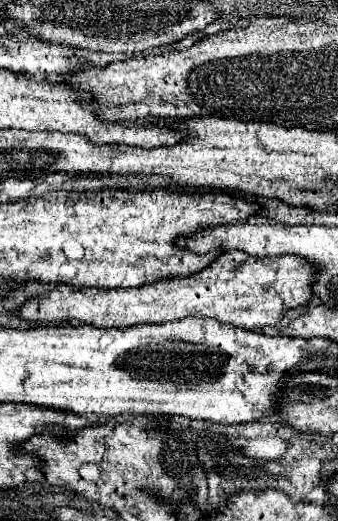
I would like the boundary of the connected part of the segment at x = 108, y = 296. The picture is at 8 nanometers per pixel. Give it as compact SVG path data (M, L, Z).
M226 251L222 253L212 267L206 267L204 271L190 275L190 277L174 277L158 283L148 283L142 287L117 289L99 288L74 288L73 291L48 291L42 299L28 299L18 309L18 319L26 323L88 323L94 327L130 327L130 325L142 325L142 323L168 323L178 321L184 317L212 317L222 323L230 323L244 329L256 329L274 325L282 319L282 313L300 307L312 299L310 283L314 281L314 269L308 265L308 261L302 261L300 257L282 255L282 257L250 257L244 251Z

